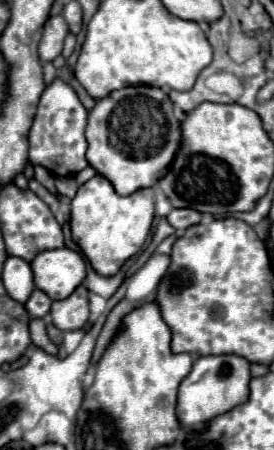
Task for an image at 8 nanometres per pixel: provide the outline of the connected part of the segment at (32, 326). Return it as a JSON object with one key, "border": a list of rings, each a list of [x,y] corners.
{"border":[[[33,318],[29,322],[29,334],[31,334],[31,342],[39,348],[45,348],[47,352],[57,352],[57,346],[47,338],[47,332],[45,332],[45,322],[41,318]]]}

